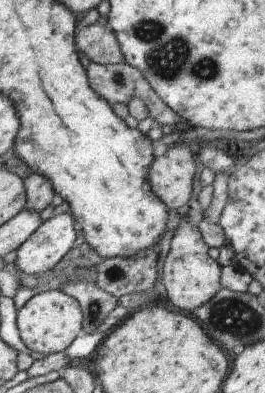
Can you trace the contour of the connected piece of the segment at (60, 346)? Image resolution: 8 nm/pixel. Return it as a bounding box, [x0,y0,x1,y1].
[17,289,83,354]

